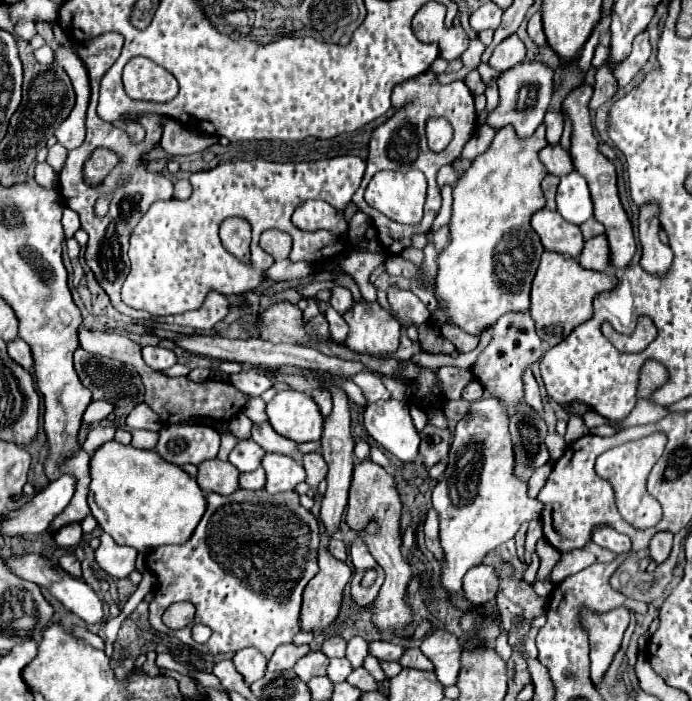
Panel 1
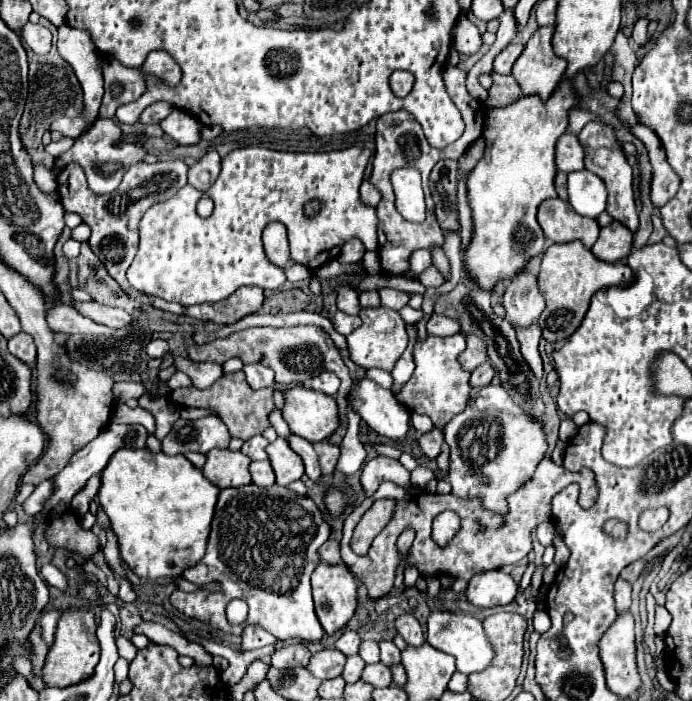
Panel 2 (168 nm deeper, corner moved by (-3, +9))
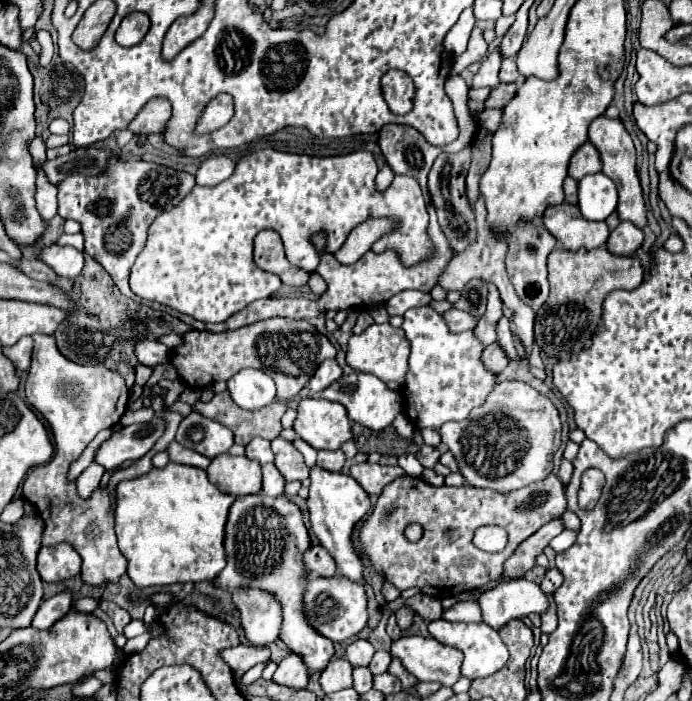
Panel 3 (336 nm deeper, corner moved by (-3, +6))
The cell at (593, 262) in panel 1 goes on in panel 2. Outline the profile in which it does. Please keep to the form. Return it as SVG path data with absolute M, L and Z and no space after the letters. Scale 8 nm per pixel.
M614 220L610 226L600 230L600 236L592 246L592 252L604 262L624 262L630 256L634 242L632 238L634 234L626 226Z

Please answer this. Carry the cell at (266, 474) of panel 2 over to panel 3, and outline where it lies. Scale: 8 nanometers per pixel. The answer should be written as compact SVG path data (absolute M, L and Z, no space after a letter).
M274 463L262 465L262 493L270 497L278 497L284 493L284 477L278 473Z

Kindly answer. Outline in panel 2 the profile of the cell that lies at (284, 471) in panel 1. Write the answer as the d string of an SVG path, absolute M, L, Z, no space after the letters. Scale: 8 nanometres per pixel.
M278 438L276 442L268 444L266 452L270 456L270 464L274 468L278 486L288 486L290 482L300 480L304 476L302 458L290 448L290 444L284 438Z

